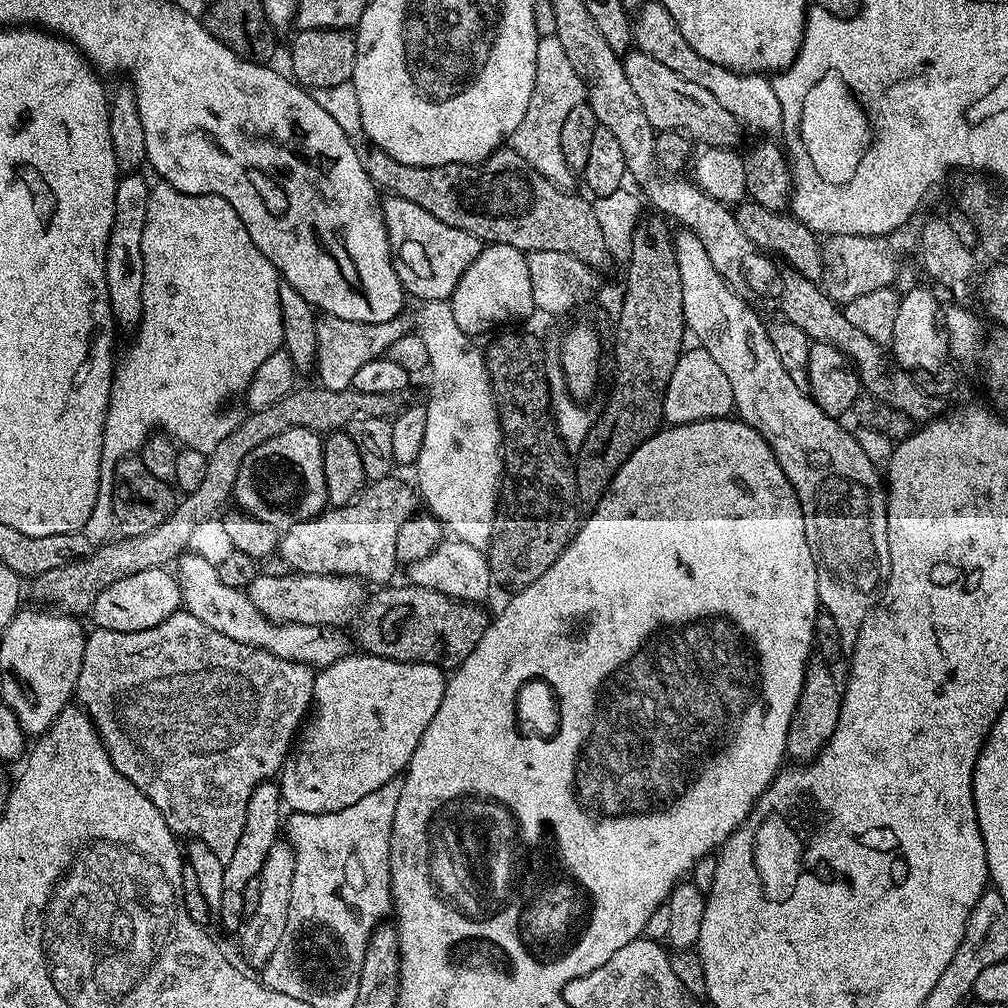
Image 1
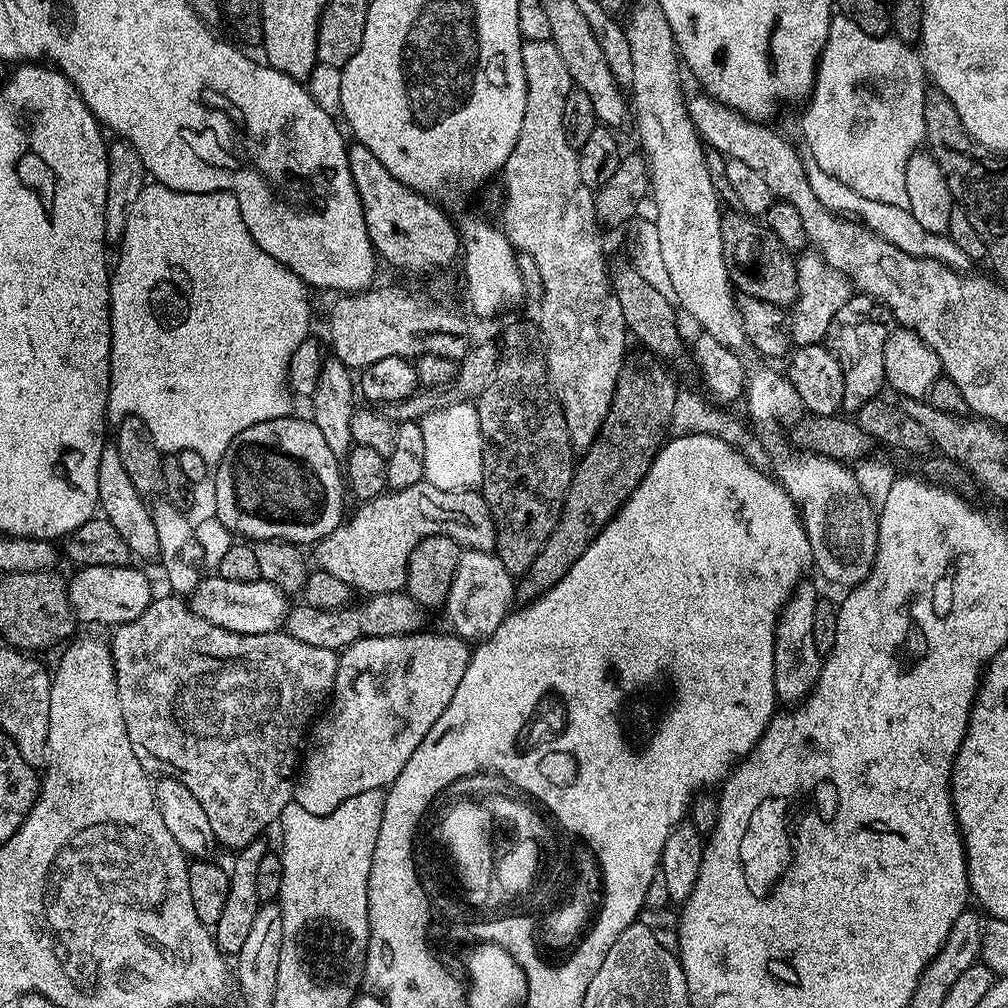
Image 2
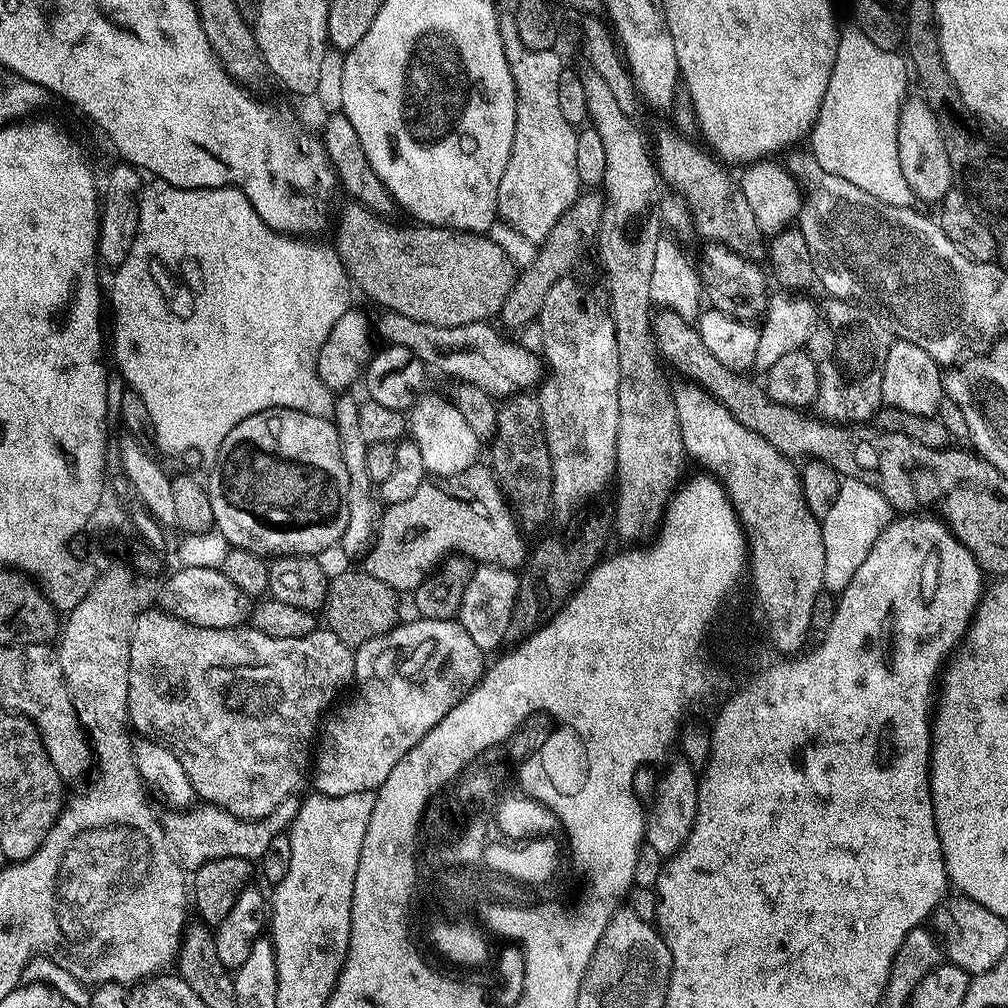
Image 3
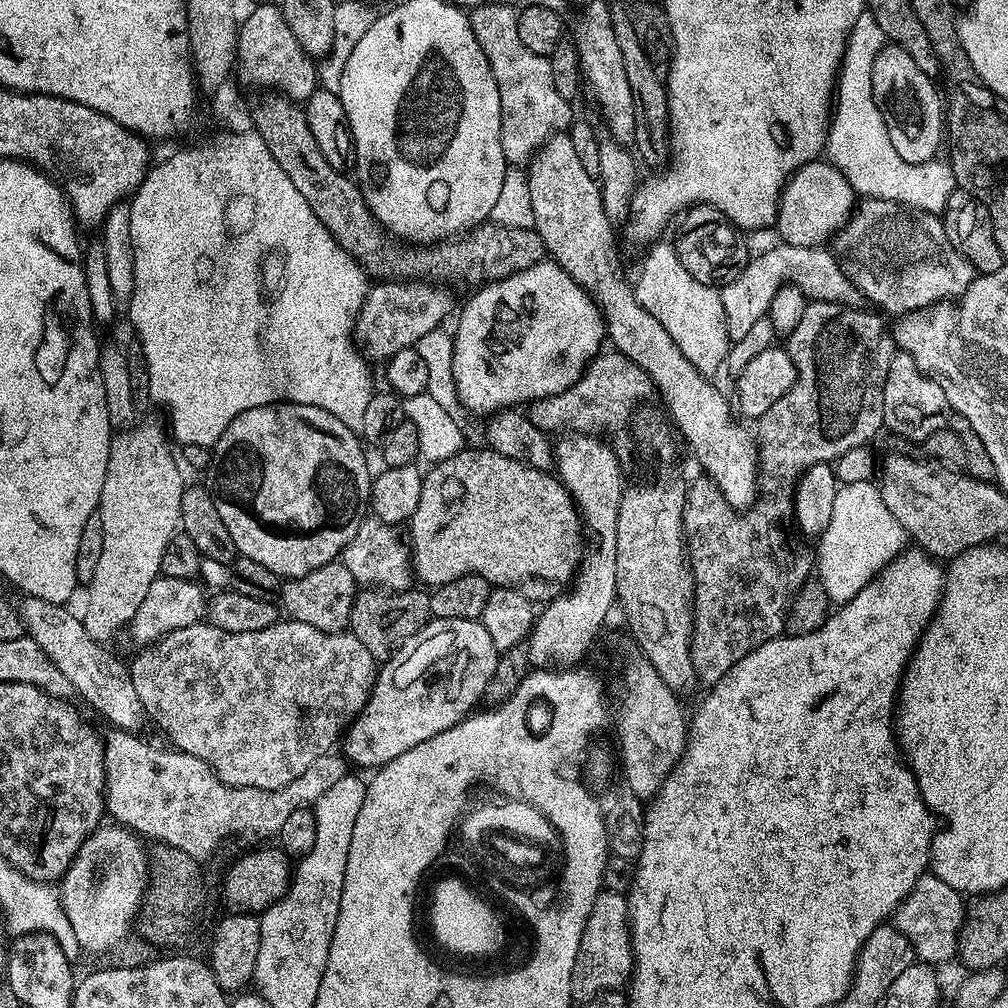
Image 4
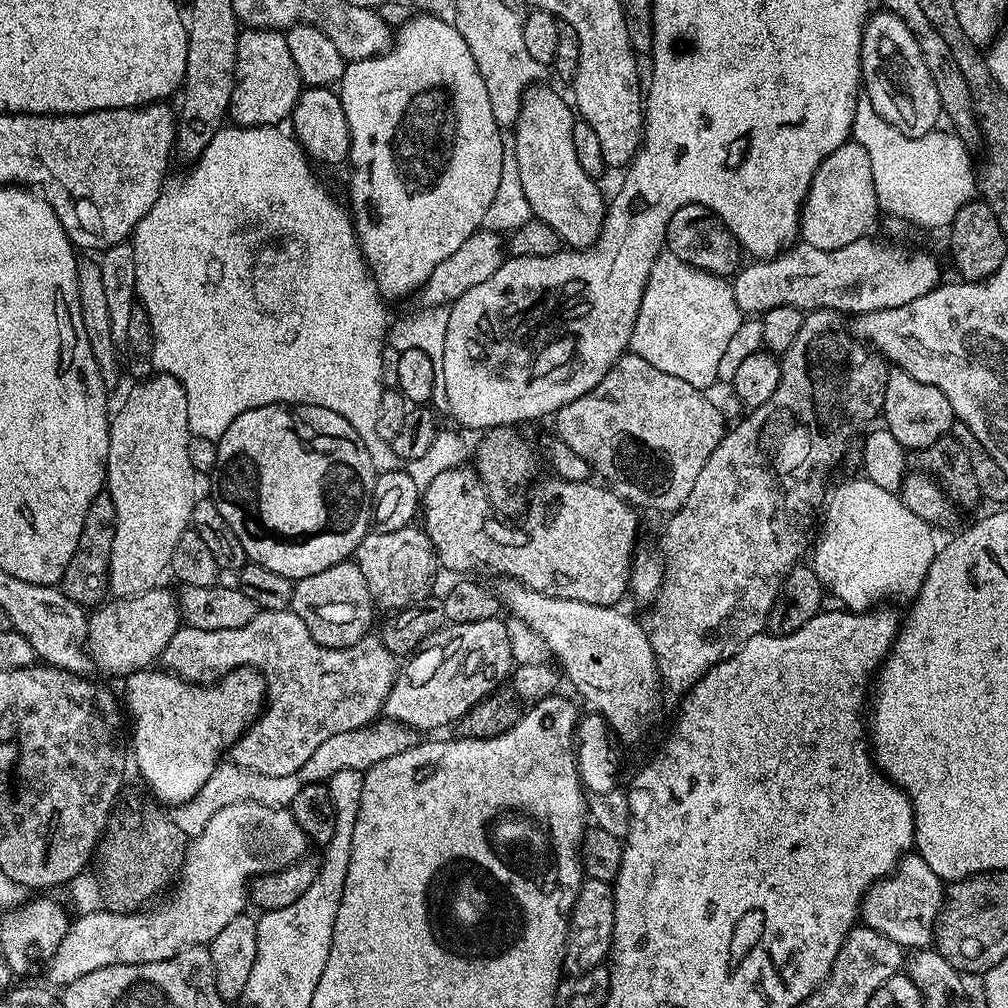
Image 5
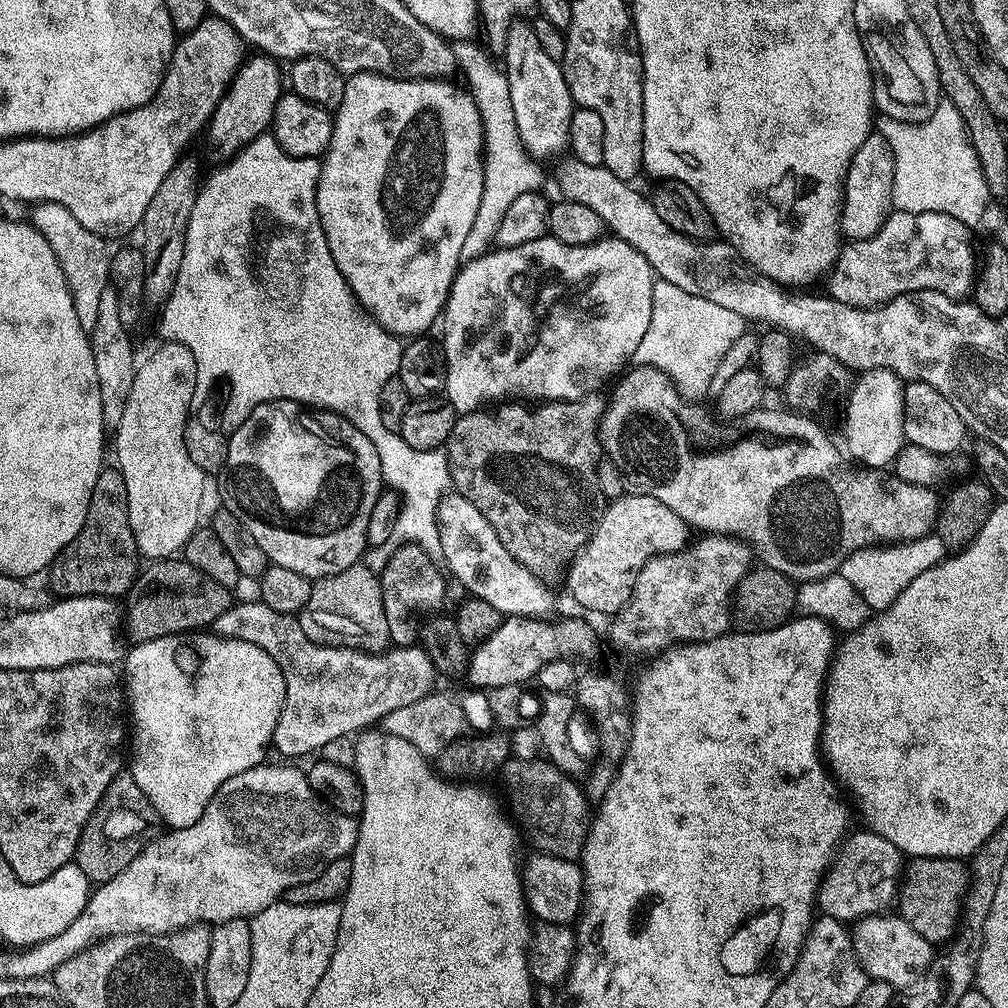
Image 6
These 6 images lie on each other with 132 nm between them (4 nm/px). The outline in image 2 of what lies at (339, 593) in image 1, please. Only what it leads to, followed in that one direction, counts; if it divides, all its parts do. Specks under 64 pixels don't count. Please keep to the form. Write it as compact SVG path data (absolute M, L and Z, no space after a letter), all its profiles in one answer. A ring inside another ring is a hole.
M218 574L208 575L201 579L190 595L190 607L195 616L222 630L238 634L266 634L283 629L290 601L281 588L261 579L254 582L230 582Z

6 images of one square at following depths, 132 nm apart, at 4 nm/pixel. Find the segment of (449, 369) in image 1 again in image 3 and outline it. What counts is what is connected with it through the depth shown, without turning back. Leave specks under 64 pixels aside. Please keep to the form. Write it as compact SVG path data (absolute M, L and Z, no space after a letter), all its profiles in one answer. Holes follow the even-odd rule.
M425 394L410 409L410 436L416 441L418 451L422 454L425 473L436 478L451 478L472 464L477 463L476 456L482 448L482 442L474 436L474 431L466 426L466 419L456 408L451 399L443 400L440 396Z

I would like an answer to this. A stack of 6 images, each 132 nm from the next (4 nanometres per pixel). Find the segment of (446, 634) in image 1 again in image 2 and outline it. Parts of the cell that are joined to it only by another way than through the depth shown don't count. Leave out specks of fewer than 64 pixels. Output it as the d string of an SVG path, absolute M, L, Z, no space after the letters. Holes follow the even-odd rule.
M407 591L369 595L365 600L368 600L365 604L352 602L333 610L315 608L300 602L297 608L296 605L289 607L283 631L298 638L298 642L306 642L306 646L322 646L326 650L339 653L363 636L409 636L411 632L419 632L425 627L425 609L418 602L414 602L414 598L410 598Z

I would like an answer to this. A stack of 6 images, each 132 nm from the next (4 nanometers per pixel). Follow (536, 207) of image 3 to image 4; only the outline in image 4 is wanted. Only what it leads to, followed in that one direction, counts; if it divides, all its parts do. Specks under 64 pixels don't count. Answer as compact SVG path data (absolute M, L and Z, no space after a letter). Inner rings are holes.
M486 2L471 9L468 21L490 62L494 82L498 82L498 94L502 114L500 115L500 141L504 158L512 166L529 163L553 137L567 133L574 123L573 105L554 90L554 70L547 56L526 50L522 38L518 38L518 12L508 4Z

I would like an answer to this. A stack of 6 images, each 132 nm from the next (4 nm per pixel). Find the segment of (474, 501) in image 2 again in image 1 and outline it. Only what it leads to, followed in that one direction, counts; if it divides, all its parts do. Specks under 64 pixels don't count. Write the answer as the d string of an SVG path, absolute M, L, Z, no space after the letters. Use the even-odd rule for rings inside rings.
M389 478L387 480L371 481L356 499L351 500L348 504L343 504L341 508L329 507L327 510L321 512L319 516L310 518L306 522L298 522L294 526L283 529L280 534L280 547L278 549L279 556L287 560L287 562L290 562L292 571L296 574L303 574L306 576L354 576L357 580L367 582L369 585L371 585L370 583L376 584L372 586L387 585L389 581L391 581L388 579L391 578L392 571L394 571L395 568L398 568L398 561L394 554L394 541L398 536L398 529L402 526L402 522L406 522L410 517L417 515L418 512L418 508L416 508L416 500L418 504L417 489L413 487L411 483L409 483L410 485L403 484L402 481L396 479L397 478Z

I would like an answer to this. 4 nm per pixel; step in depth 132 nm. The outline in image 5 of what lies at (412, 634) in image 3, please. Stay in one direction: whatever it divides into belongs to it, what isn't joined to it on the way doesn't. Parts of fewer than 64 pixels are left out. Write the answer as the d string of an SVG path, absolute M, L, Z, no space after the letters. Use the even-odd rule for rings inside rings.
M503 619L445 623L403 661L384 703L383 715L417 733L435 733L435 728L455 725L480 699L497 691L513 668L508 625Z

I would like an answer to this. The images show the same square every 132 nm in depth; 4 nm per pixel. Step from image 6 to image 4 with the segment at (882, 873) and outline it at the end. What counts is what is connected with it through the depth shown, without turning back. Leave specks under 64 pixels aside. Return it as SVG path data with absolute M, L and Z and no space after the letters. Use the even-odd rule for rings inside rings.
M925 874L914 886L894 913L896 928L910 942L916 952L916 960L933 966L941 966L947 960L955 961L960 946L960 932L966 923L965 897L954 886L946 886L942 878Z

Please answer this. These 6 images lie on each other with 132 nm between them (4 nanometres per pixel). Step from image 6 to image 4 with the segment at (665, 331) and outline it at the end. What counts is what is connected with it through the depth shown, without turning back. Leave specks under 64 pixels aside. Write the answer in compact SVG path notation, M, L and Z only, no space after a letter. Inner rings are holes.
M656 242L644 256L644 265L640 268L640 277L635 277L634 287L638 302L658 322L670 338L674 338L674 346L686 354L688 361L704 376L715 377L715 372L725 367L730 341L724 322L724 311L720 301L720 293L711 284L698 282L686 271L686 266L678 258L675 247L671 243Z

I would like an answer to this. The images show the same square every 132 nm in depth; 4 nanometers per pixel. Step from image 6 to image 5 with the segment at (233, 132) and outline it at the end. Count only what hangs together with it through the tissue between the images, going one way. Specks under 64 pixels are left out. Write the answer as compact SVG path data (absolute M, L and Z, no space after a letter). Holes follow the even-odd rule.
M245 27L238 38L236 85L228 107L231 123L241 128L267 128L283 125L283 120L285 123L291 117L301 91L302 81L298 74L298 66L294 66L294 57L290 54L287 35L283 31L270 28Z

